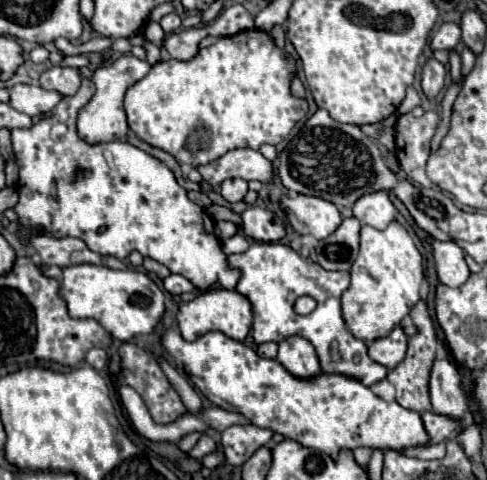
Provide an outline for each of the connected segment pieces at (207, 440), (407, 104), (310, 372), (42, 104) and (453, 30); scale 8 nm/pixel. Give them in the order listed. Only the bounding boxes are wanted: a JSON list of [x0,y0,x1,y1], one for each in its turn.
[[188,436,216,460],[398,86,420,114],[276,336,320,378],[8,84,62,116],[430,24,460,50]]

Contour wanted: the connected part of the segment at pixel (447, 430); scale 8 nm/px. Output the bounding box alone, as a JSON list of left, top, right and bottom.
[422,412,462,444]

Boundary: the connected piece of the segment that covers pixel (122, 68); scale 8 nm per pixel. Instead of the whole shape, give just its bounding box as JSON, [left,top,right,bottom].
[78,54,150,144]

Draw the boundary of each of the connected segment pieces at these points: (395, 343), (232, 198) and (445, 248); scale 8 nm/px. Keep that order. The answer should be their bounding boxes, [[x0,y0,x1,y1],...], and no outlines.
[[368,326,408,368],[220,178,248,202],[432,240,470,288]]

